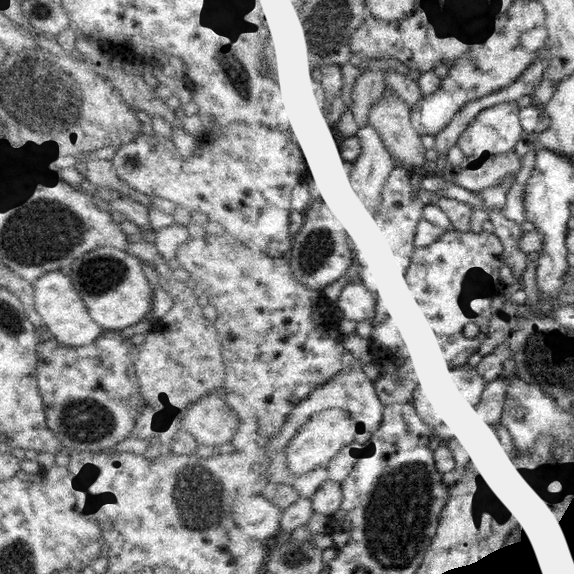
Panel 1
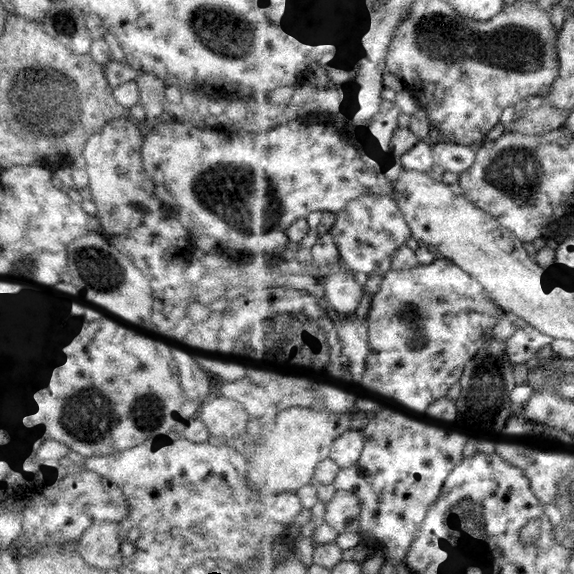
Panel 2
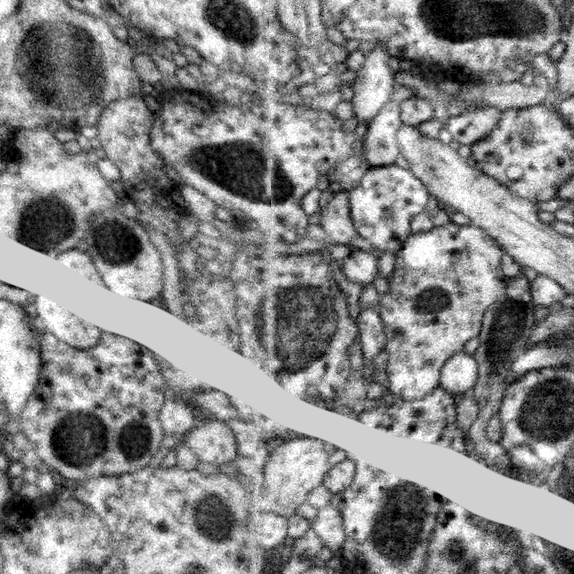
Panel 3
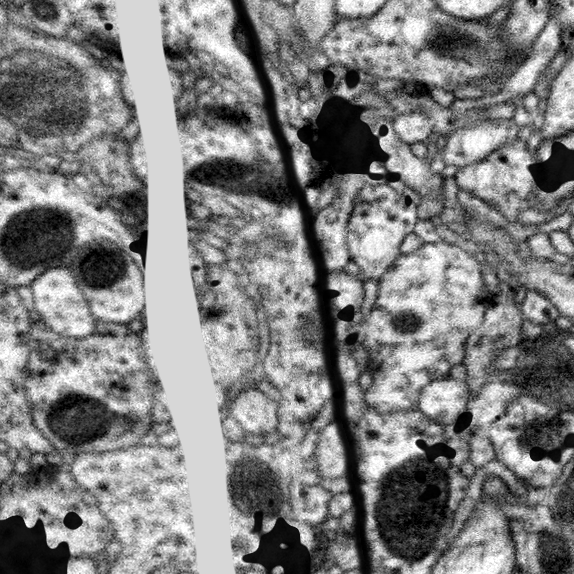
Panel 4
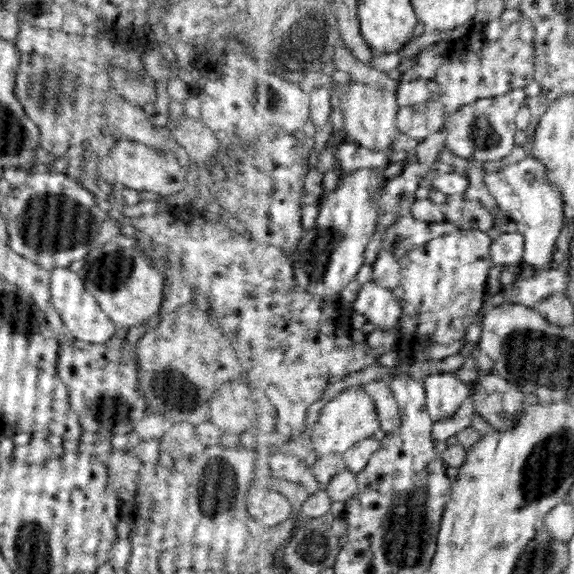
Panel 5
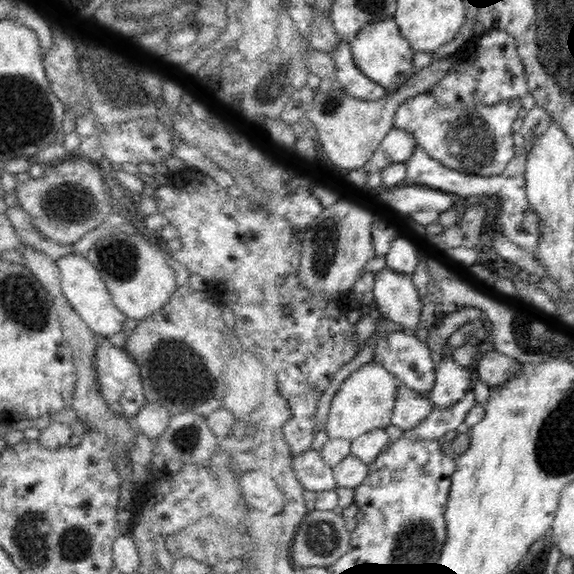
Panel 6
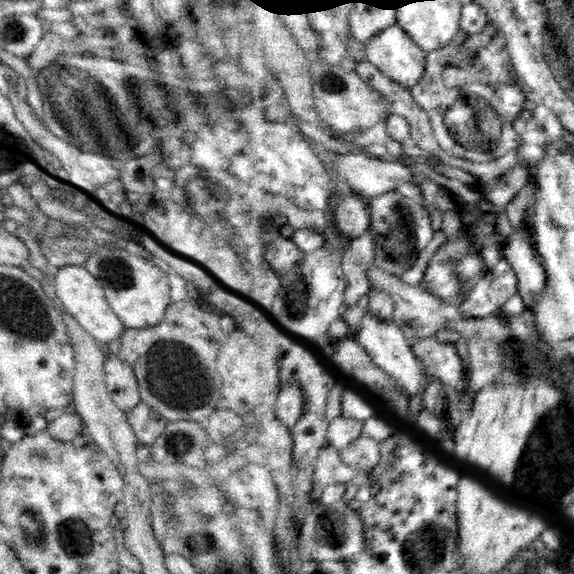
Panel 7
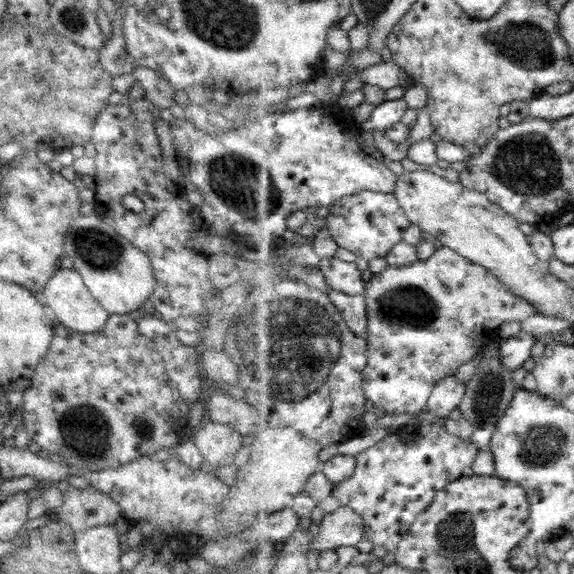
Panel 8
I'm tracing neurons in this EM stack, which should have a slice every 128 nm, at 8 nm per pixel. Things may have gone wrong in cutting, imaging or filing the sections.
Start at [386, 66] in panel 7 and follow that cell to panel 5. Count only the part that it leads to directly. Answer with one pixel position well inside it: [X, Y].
[388, 19]

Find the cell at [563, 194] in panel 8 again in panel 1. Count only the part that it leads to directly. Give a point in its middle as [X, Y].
[494, 171]

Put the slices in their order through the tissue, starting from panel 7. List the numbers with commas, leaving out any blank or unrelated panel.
7, 6, 5, 1, 4, 3, 2, 8

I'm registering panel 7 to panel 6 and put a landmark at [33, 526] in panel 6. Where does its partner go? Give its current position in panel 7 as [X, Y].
[35, 523]

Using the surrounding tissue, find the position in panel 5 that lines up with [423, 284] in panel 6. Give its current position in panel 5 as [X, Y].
[411, 303]

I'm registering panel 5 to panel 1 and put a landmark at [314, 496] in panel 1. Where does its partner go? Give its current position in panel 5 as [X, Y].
[326, 490]

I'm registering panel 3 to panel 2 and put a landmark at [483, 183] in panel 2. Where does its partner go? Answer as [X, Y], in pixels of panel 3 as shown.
[497, 149]

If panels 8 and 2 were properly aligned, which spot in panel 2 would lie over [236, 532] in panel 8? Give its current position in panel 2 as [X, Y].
[241, 515]

